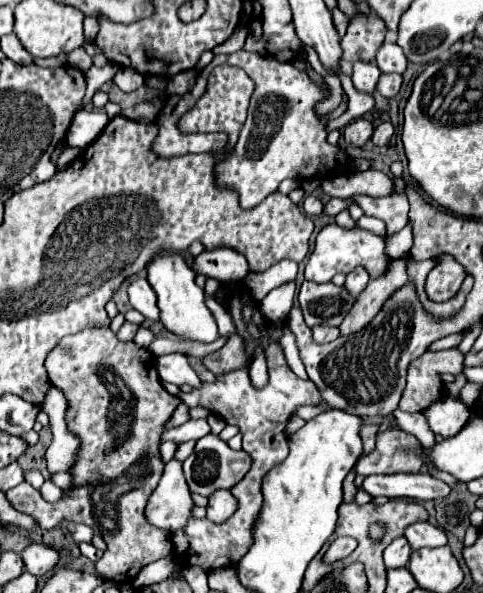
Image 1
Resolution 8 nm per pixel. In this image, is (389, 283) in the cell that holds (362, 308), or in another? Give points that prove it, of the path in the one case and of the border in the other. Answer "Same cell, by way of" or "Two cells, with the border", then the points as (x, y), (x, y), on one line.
Same cell, by way of (373, 292)

